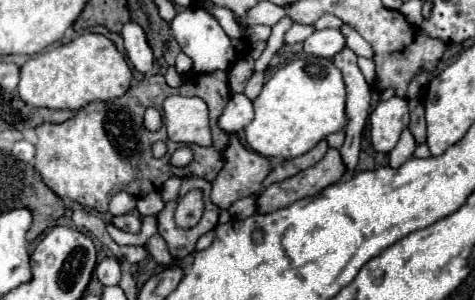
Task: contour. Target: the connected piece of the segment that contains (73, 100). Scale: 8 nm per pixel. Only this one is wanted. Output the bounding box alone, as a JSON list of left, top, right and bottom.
[18,34,132,110]

